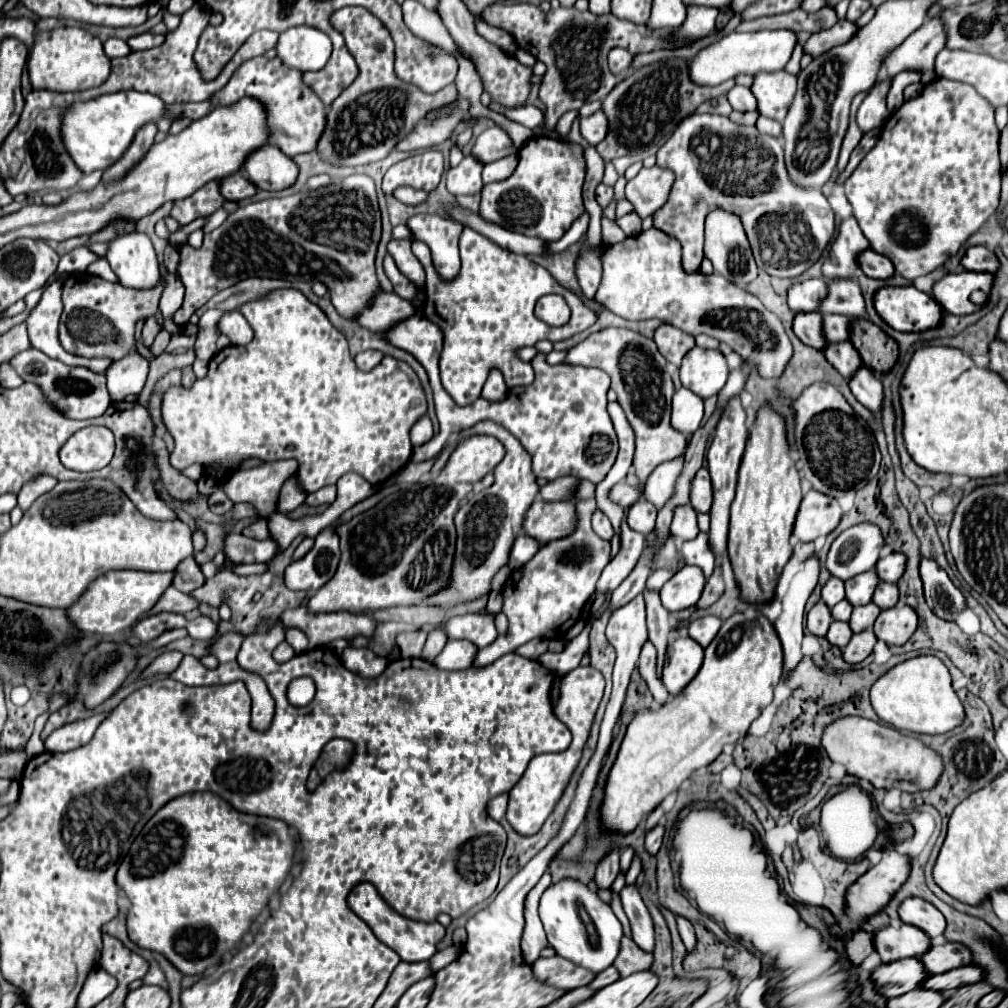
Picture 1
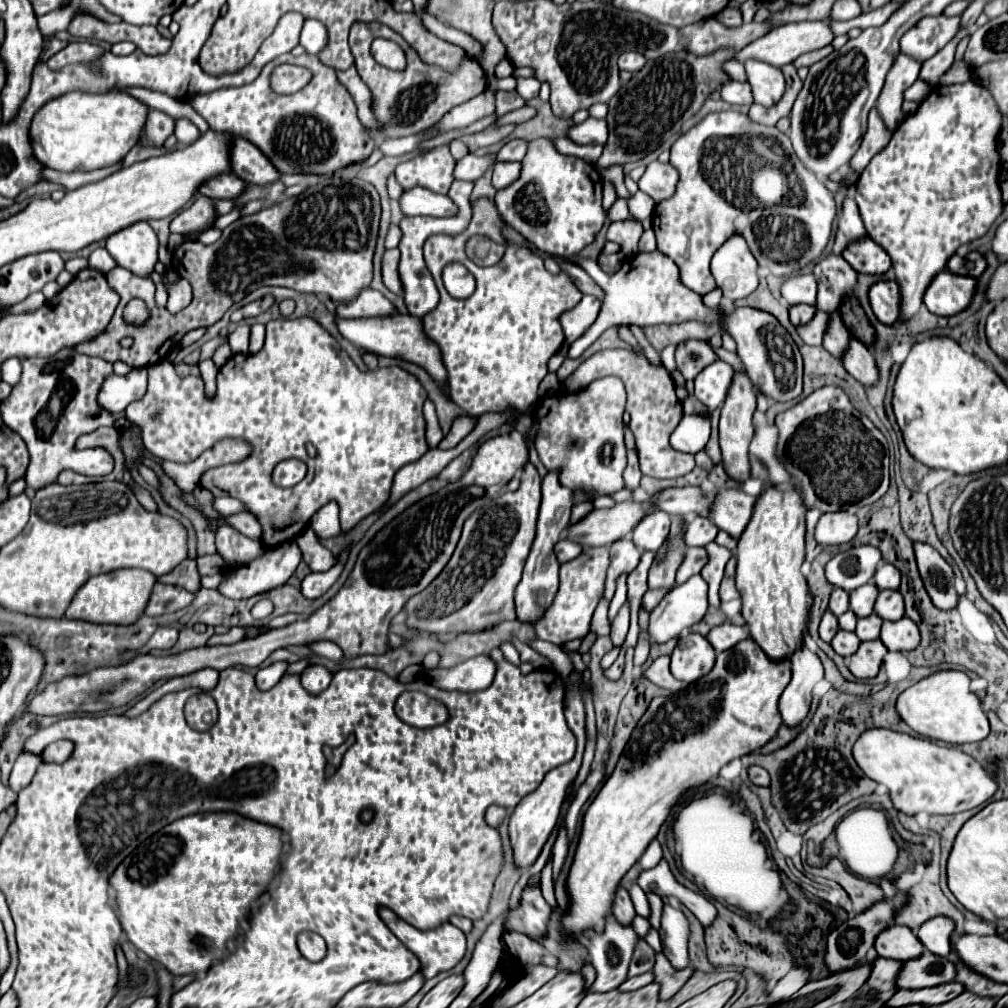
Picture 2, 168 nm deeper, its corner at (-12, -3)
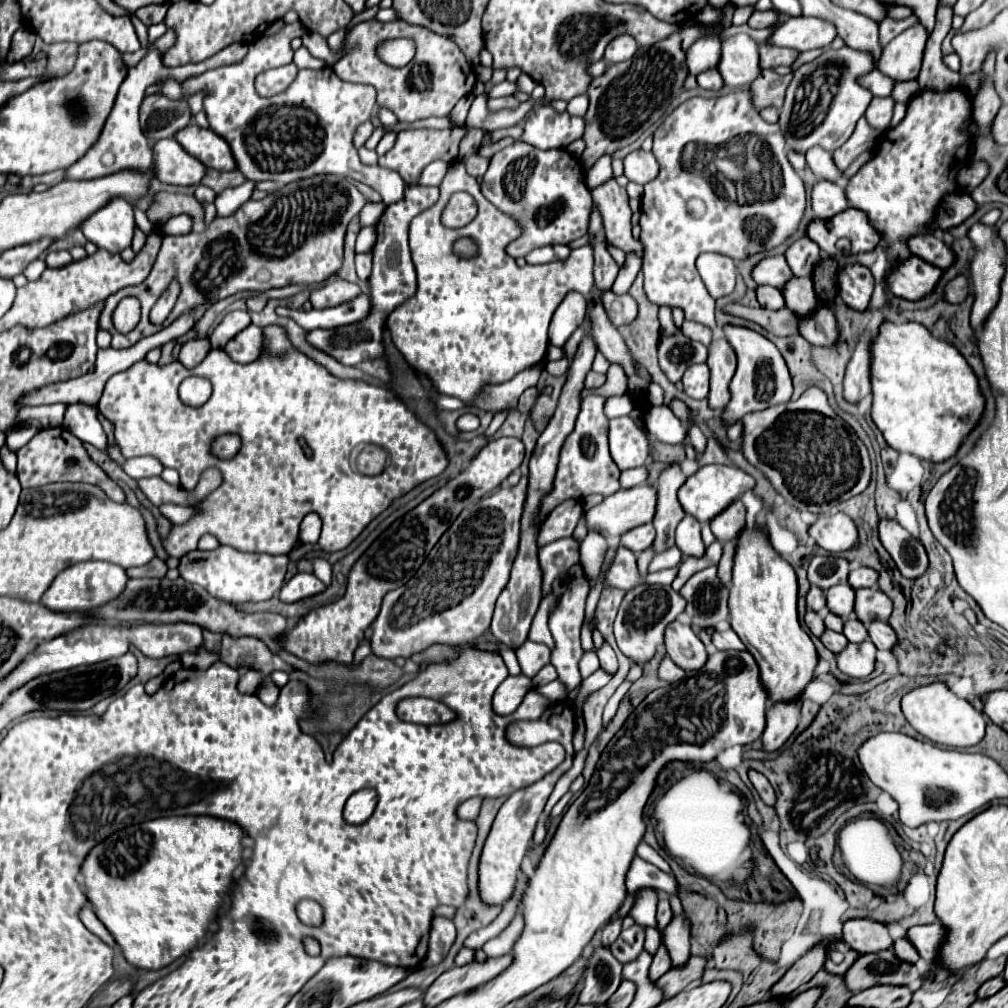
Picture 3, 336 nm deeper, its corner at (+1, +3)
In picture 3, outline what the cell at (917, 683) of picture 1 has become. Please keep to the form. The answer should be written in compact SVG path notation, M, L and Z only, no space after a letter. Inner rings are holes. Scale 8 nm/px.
M936 682L936 684L928 684L922 688L916 688L912 692L908 692L902 698L902 712L906 716L906 720L912 724L912 728L916 728L922 736L926 736L928 740L948 746L948 748L970 748L982 742L984 732L986 732L986 720L984 716L966 700L956 698L946 684Z

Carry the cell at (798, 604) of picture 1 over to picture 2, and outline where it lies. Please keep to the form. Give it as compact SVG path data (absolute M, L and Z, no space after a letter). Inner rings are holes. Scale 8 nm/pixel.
M801 640L799 650L791 656L793 678L781 694L779 712L783 716L783 724L797 726L809 710L811 704L811 688L823 678L823 666L819 656Z

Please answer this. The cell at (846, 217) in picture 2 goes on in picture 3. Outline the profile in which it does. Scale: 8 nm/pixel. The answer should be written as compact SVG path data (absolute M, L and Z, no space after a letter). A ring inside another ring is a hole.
M818 180L810 194L812 210L820 220L830 220L838 212L844 212L848 208L848 200L844 194L844 186L830 182L830 180Z

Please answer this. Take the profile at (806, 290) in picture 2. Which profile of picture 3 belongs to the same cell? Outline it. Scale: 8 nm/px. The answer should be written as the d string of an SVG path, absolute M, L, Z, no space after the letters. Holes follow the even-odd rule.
M782 254L766 256L752 268L752 280L756 284L768 284L774 288L782 288L784 282L790 278L792 278L792 272Z

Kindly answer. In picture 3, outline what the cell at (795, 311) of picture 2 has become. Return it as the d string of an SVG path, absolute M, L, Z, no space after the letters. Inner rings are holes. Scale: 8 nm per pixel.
M758 286L758 288L756 288L756 298L758 298L758 302L760 302L762 308L770 308L770 310L780 310L780 308L784 308L782 292L780 292L778 288Z

